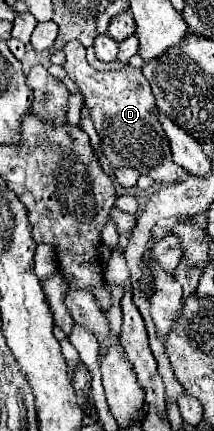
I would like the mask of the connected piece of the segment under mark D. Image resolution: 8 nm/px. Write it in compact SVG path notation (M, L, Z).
M69 40L63 46L65 52L65 72L79 86L89 106L91 120L97 134L101 136L101 150L111 166L131 166L141 174L149 174L157 182L181 182L187 178L187 172L181 170L171 160L169 140L165 130L153 110L157 110L151 86L139 68L127 66L117 72L97 72L85 60L85 48L77 40Z

